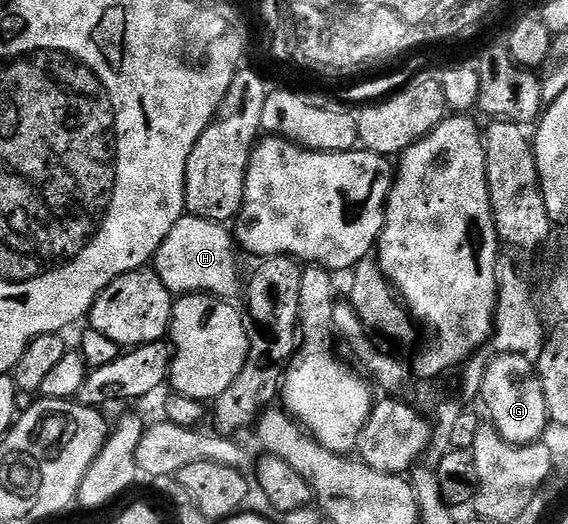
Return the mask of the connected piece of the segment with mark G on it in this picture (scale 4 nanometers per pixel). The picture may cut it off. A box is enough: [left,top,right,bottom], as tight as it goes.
[479,354,551,446]

